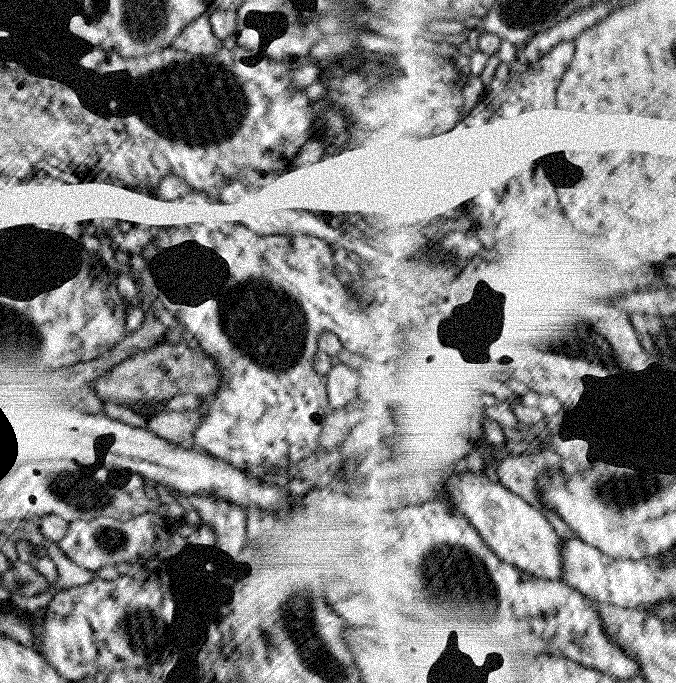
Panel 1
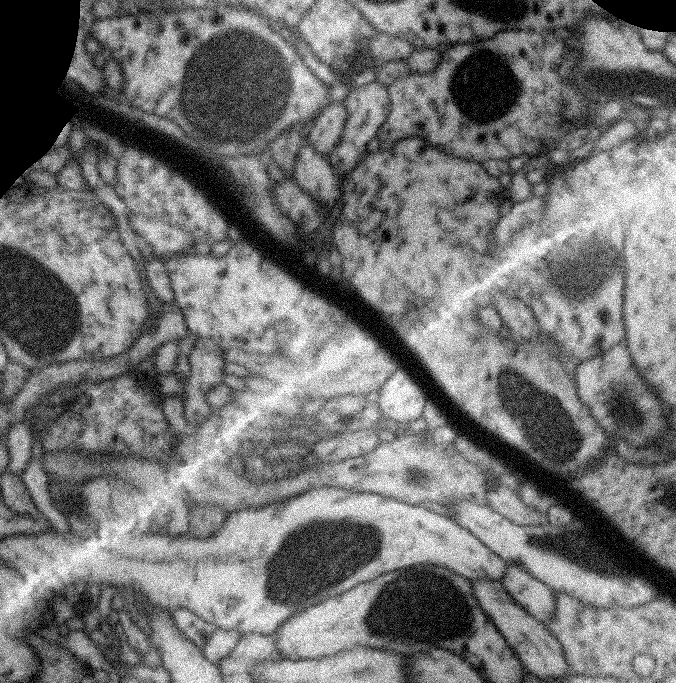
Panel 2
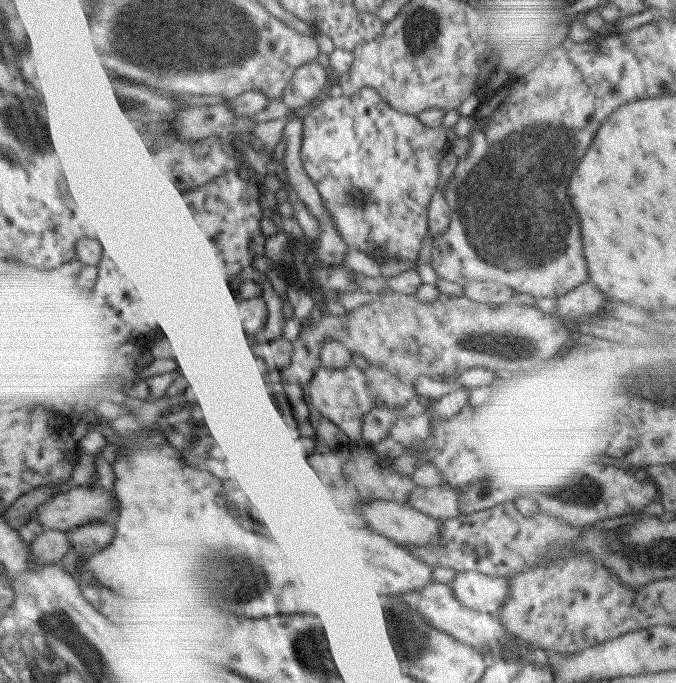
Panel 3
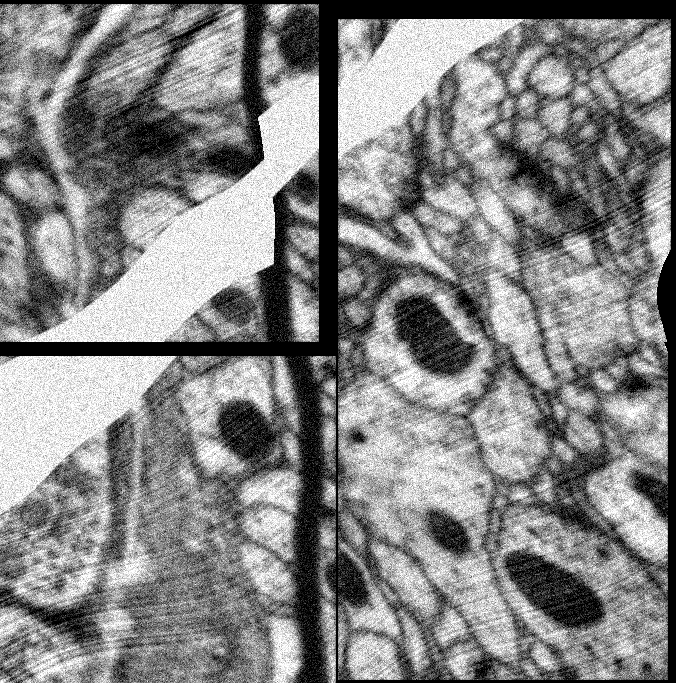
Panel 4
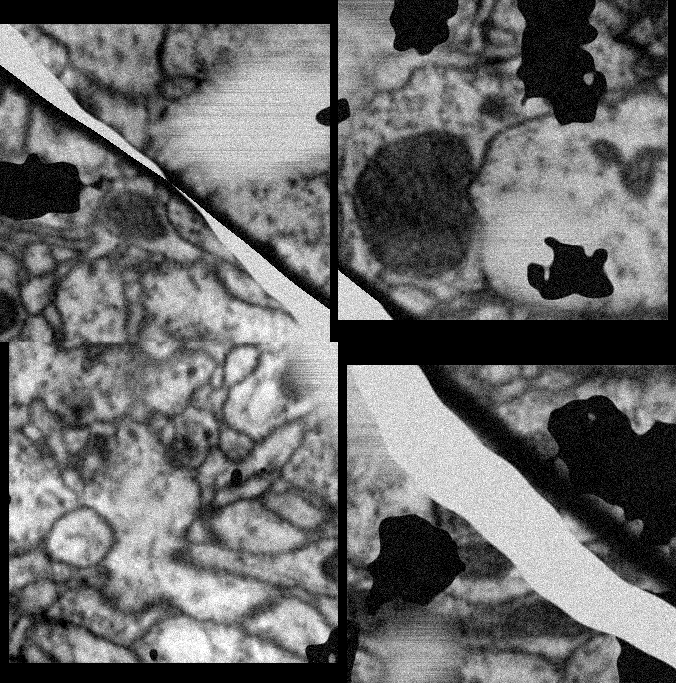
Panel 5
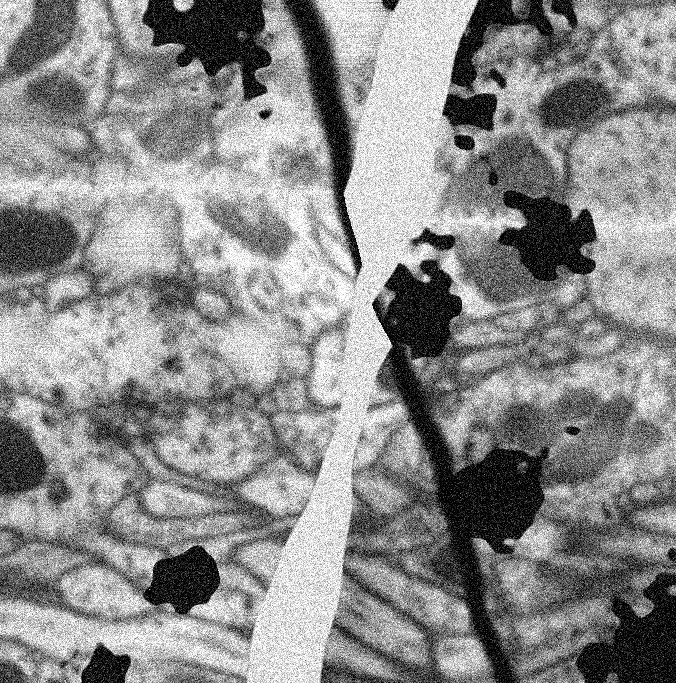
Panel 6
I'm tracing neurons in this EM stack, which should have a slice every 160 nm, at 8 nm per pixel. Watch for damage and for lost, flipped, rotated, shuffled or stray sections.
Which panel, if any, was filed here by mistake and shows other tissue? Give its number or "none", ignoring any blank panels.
4

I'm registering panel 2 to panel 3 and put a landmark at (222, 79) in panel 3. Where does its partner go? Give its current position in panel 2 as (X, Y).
(255, 145)

